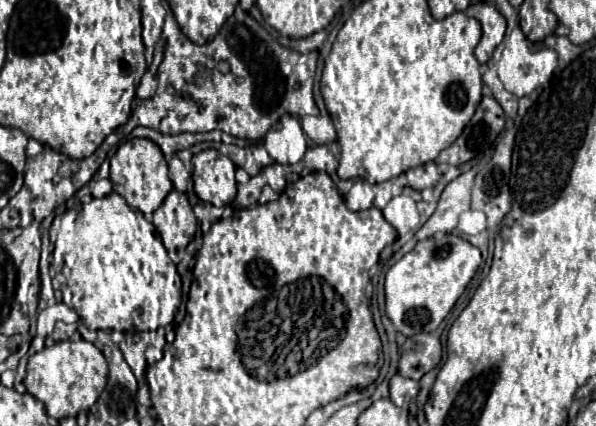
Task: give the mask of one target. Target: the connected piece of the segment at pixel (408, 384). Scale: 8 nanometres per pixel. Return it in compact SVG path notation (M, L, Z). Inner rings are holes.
M394 375L390 379L390 399L398 405L398 407L408 407L408 403L412 399L416 399L420 391L420 383L402 375Z

